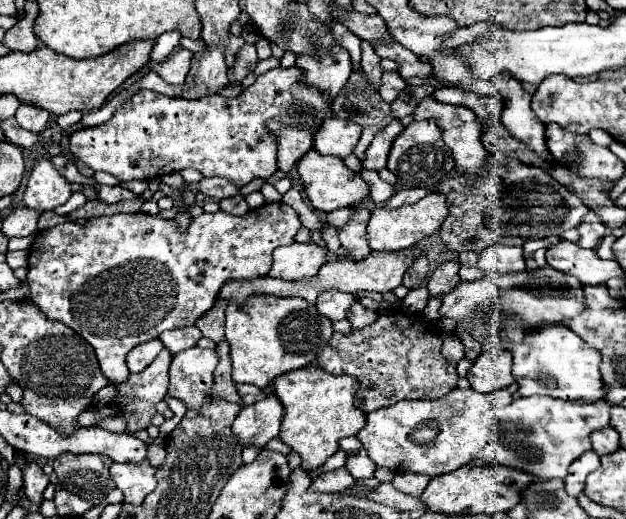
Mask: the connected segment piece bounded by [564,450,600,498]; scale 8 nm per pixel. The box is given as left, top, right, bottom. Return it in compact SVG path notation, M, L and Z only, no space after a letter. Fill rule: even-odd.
M584 452L584 456L580 456L570 468L568 468L568 476L566 476L566 492L570 496L578 496L584 490L586 484L586 476L596 470L600 466L600 456L596 452Z

